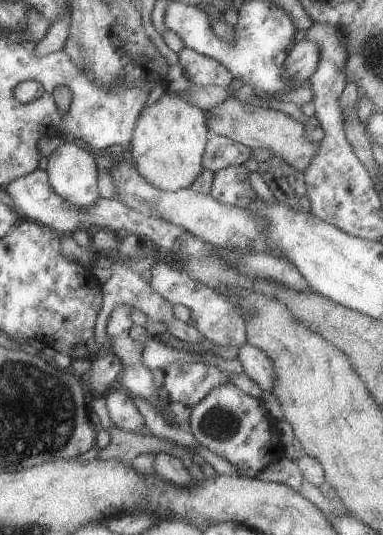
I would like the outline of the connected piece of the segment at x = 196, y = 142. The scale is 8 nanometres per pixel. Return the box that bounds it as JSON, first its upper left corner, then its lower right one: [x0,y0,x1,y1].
[131,91,209,191]

